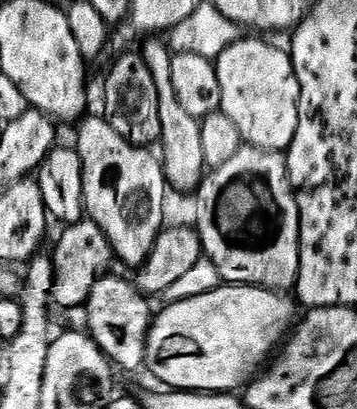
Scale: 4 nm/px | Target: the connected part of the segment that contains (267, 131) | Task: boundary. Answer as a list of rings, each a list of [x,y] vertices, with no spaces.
[[[254,37],[258,39],[239,38],[237,43],[234,43],[228,49],[224,49],[224,53],[220,53],[220,57],[216,60],[218,68],[218,76],[220,77],[220,97],[222,98],[222,112],[226,114],[236,124],[236,129],[240,129],[240,137],[243,144],[251,147],[259,147],[265,151],[280,151],[285,152],[292,145],[292,141],[296,137],[296,129],[298,128],[298,106],[300,105],[300,81],[296,77],[296,69],[294,62],[290,60],[289,54],[285,50],[282,51],[278,47],[273,47],[270,43],[265,43],[265,38]]]

